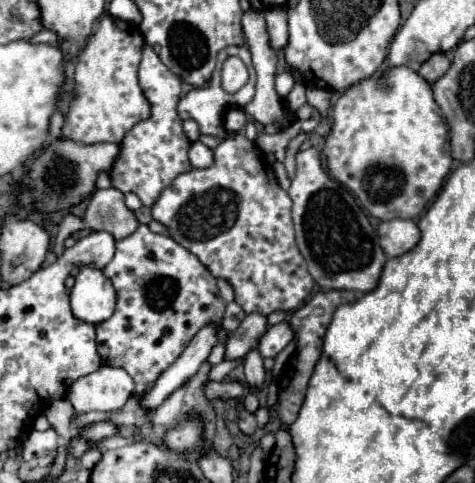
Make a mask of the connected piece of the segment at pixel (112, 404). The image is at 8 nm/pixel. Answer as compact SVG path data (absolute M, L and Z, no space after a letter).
M100 366L96 372L78 378L66 398L76 412L118 412L134 394L134 382L124 368Z

